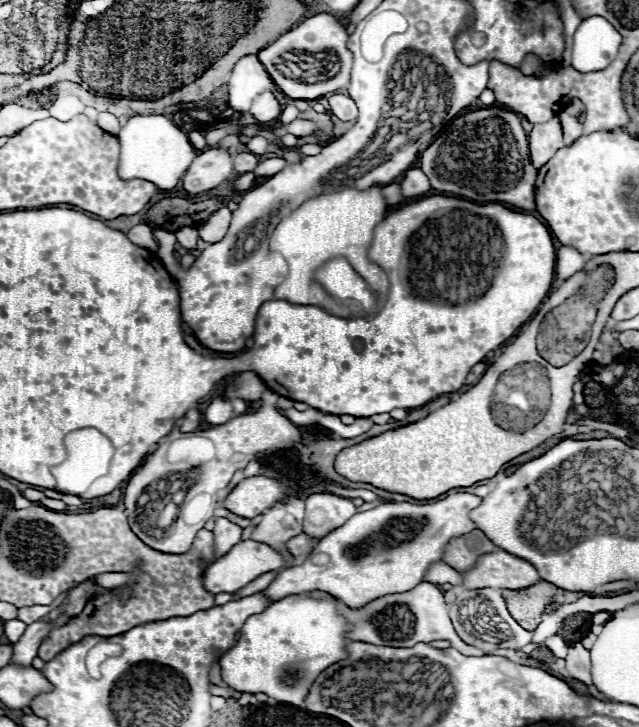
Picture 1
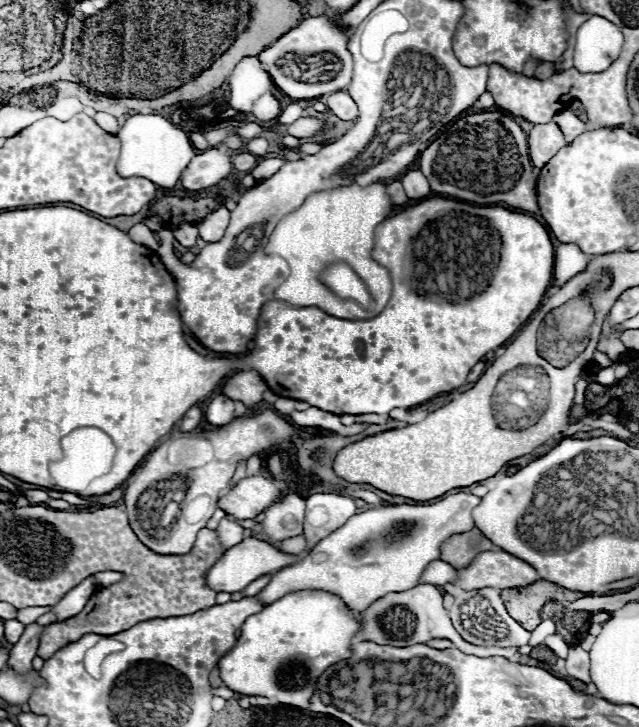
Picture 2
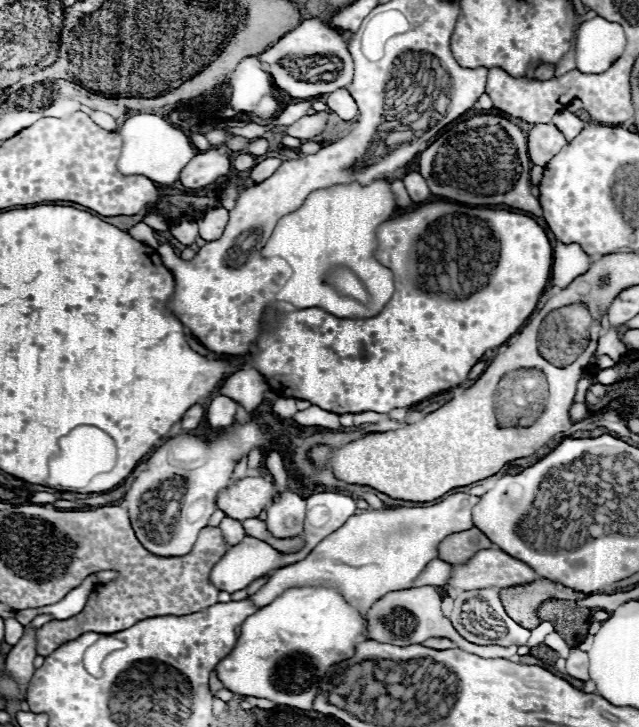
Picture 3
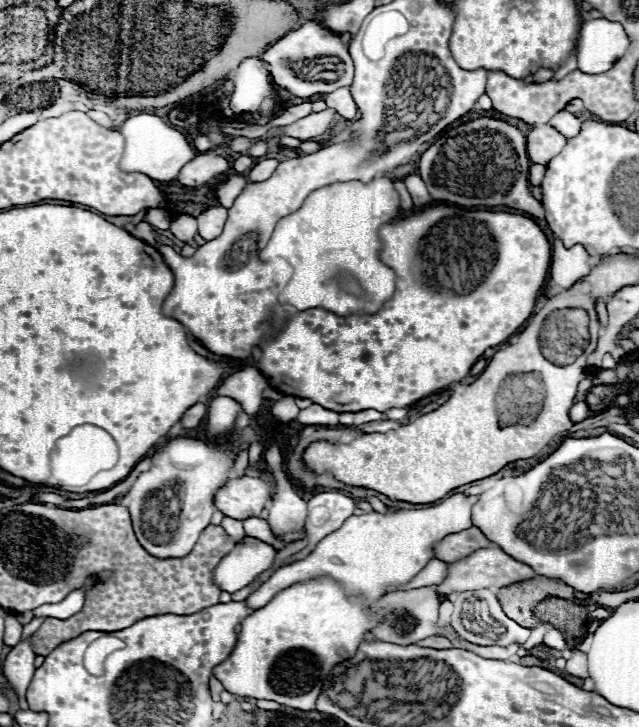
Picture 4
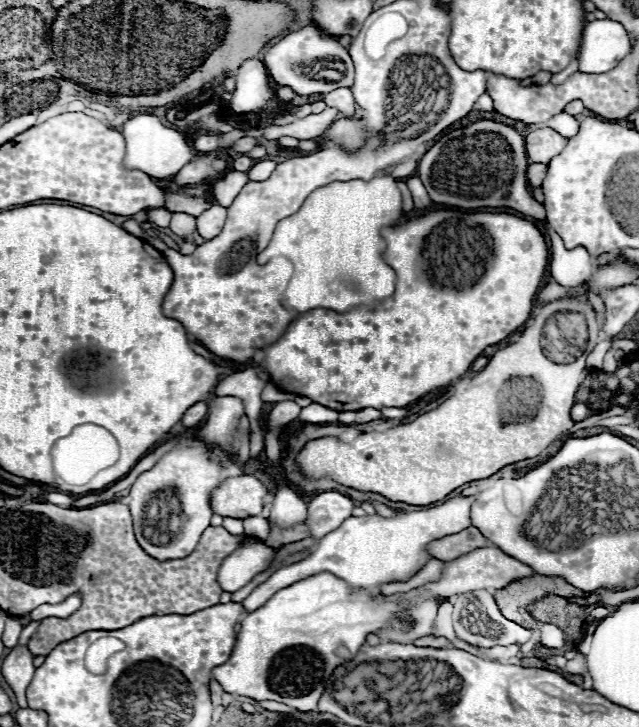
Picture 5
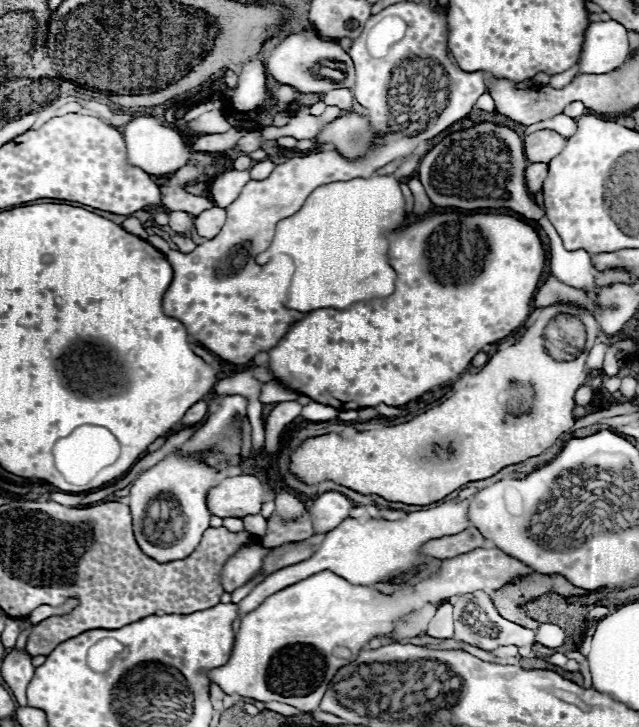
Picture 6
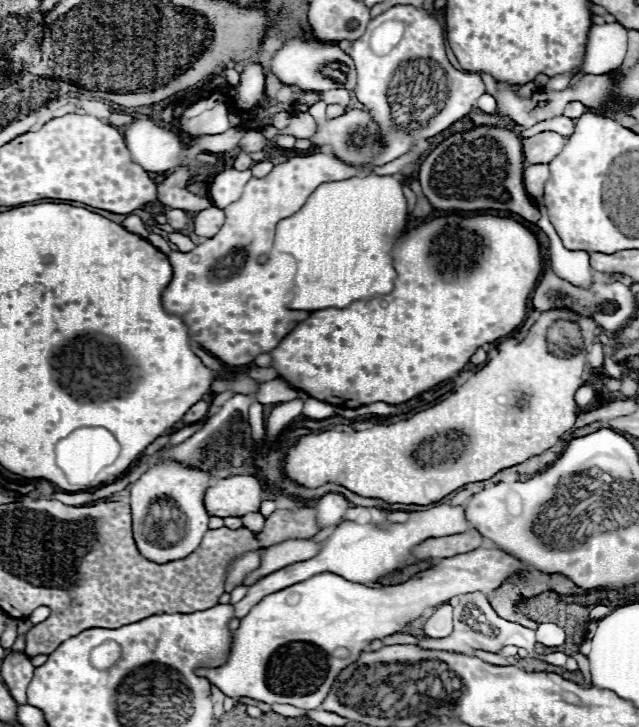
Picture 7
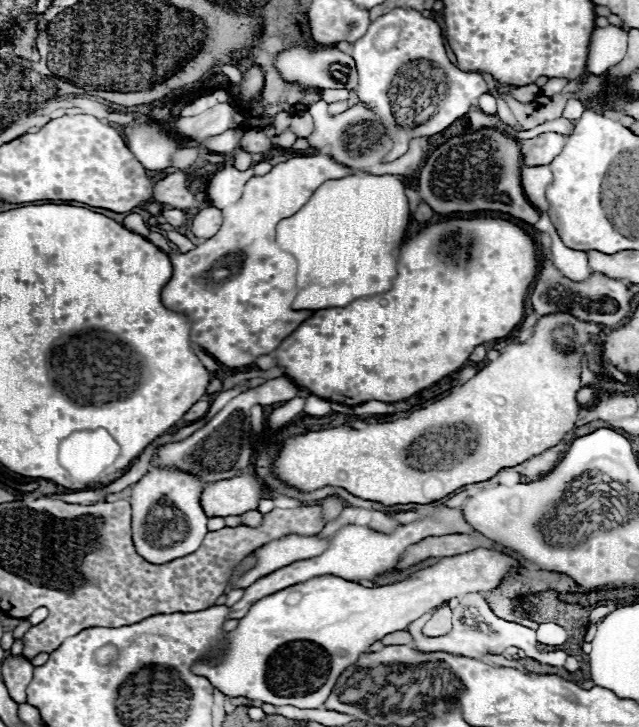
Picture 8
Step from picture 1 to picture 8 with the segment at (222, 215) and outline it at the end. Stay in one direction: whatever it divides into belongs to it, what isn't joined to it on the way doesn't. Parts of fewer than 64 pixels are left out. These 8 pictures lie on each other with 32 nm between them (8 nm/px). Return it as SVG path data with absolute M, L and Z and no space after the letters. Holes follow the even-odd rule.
M208 206L208 208L200 210L200 212L192 218L190 230L192 230L192 234L194 234L196 238L208 240L208 238L212 238L212 236L218 232L220 226L222 226L222 212L220 212L218 208Z

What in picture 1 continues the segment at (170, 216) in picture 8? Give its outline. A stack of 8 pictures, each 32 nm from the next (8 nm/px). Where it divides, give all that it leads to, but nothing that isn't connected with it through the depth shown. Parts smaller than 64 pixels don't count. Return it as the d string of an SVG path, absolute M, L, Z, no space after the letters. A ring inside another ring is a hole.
M182 226L174 234L176 234L180 246L184 246L188 250L192 250L196 246L196 240L198 240L198 228L196 226Z

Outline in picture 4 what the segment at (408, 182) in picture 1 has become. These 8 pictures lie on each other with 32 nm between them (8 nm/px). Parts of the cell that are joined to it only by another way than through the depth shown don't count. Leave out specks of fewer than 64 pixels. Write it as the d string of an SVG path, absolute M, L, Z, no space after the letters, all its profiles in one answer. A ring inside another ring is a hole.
M410 174L404 178L404 184L408 188L408 192L412 194L412 200L414 200L414 206L416 208L424 208L424 206L430 206L432 200L430 200L430 194L426 192L426 186L422 184L422 178L418 174Z

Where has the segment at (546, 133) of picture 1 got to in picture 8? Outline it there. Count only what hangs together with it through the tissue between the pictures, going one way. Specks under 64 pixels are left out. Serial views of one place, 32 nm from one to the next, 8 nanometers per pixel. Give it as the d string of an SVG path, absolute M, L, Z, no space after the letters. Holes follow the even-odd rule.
M546 132L536 138L524 140L520 144L522 162L526 166L548 166L562 152L564 144L566 144L566 138L554 132Z

